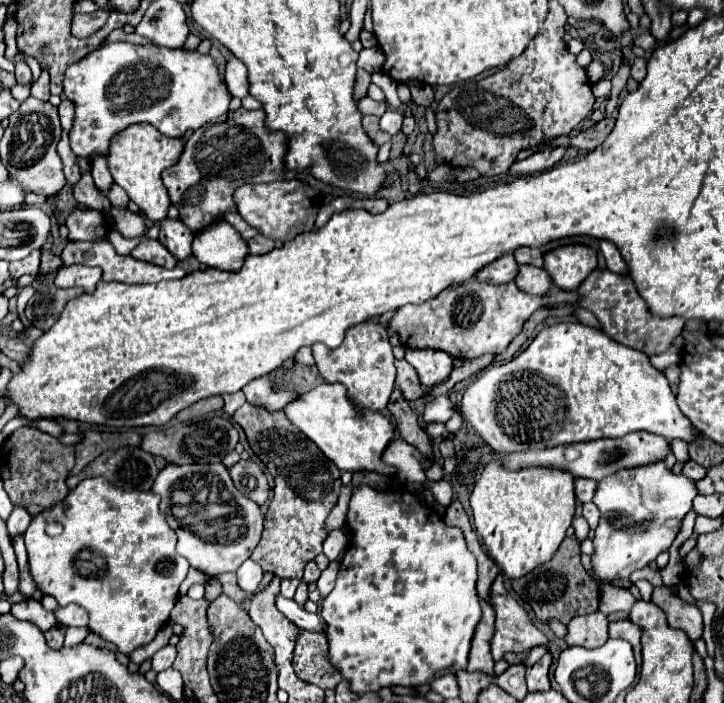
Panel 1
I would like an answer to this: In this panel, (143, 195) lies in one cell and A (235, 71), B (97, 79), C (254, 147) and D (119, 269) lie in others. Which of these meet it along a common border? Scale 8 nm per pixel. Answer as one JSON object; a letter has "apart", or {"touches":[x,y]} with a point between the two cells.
{"A":"apart","B":{"touches":[137,123]},"C":{"touches":[168,168]},"D":"apart"}

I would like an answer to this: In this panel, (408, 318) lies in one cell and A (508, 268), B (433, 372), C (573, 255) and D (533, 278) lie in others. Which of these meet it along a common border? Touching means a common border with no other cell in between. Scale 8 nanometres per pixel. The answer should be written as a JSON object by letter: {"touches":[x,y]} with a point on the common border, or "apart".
{"A":{"touches":[491,282]},"B":{"touches":[432,348]},"C":{"touches":[559,287]},"D":{"touches":[532,294]}}

